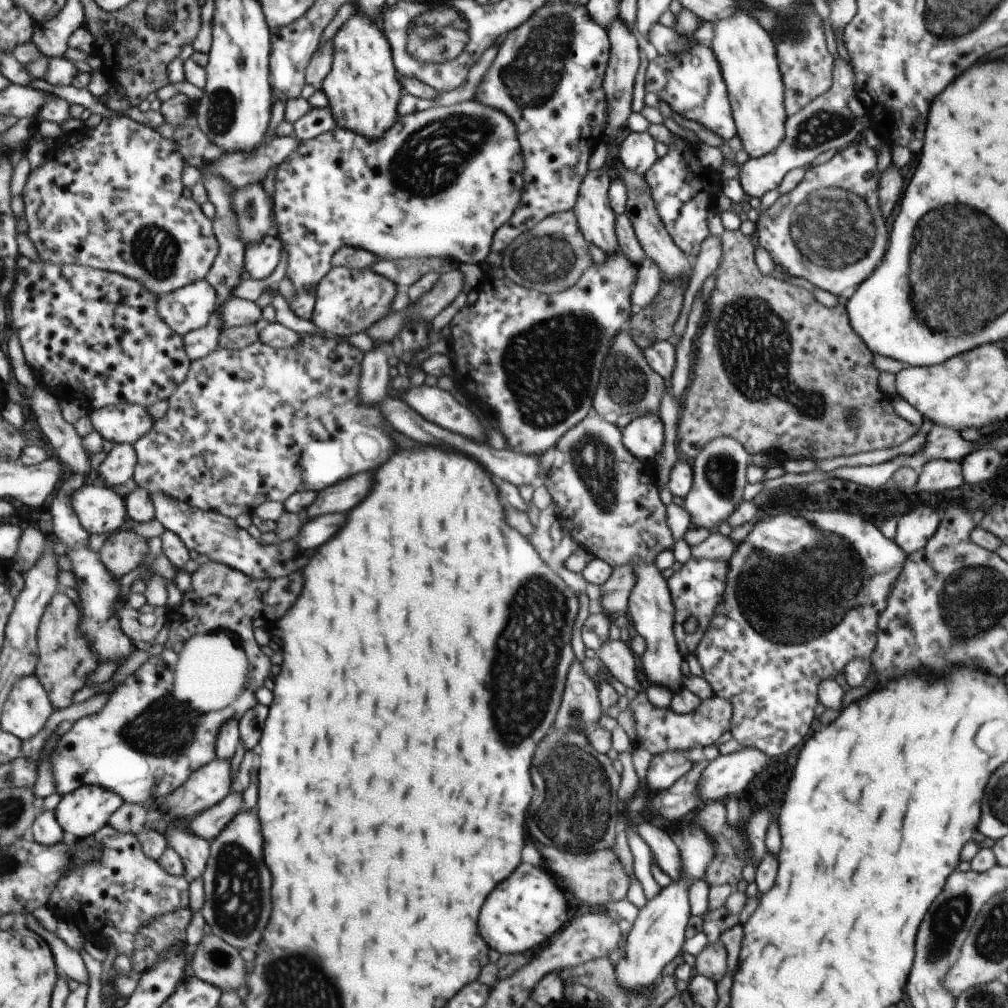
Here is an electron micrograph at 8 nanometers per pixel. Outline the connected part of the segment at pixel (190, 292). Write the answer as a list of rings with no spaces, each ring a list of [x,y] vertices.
[[[206,278],[161,297],[160,316],[186,336],[214,321],[219,305],[219,292]]]

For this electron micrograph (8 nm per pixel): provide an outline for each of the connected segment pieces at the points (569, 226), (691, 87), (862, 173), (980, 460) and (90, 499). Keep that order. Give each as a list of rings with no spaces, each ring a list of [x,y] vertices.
[[[574,210],[556,213],[520,234],[510,246],[506,246],[502,254],[502,267],[505,276],[518,286],[548,296],[558,294],[576,286],[582,274],[593,265],[589,245]]]
[[[694,39],[694,44],[686,52],[678,56],[659,55],[650,61],[645,74],[645,92],[656,94],[667,112],[676,112],[688,121],[700,122],[724,142],[737,135],[725,79],[711,46],[704,46]]]
[[[852,143],[838,151],[825,164],[811,165],[805,172],[802,182],[792,192],[784,196],[780,195],[768,210],[759,212],[754,236],[760,240],[760,246],[768,250],[772,260],[780,264],[790,274],[789,276],[804,278],[816,288],[822,288],[840,296],[844,290],[850,292],[854,286],[860,286],[864,280],[876,272],[876,266],[882,262],[888,248],[888,226],[886,226],[886,217],[881,209],[878,190],[880,172],[876,164],[878,164],[878,156],[872,148],[868,148],[866,144]]]
[[[988,448],[966,455],[960,461],[965,482],[975,485],[990,480],[1002,464],[1002,454],[994,448]]]
[[[88,484],[72,494],[72,504],[90,534],[116,534],[127,522],[127,502],[112,487]]]

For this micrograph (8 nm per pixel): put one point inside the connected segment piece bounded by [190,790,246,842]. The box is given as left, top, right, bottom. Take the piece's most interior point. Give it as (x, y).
(210, 824)

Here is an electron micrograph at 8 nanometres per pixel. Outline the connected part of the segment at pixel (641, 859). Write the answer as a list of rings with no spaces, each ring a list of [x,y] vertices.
[[[628,829],[627,831],[628,844],[634,858],[634,872],[635,876],[639,880],[645,895],[648,900],[652,900],[654,896],[660,894],[662,888],[650,873],[651,865],[653,864],[653,854],[650,847],[634,829]]]

